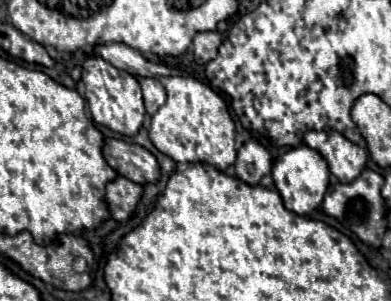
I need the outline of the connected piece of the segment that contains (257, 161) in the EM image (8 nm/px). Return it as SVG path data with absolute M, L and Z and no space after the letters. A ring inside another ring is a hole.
M250 140L238 150L234 168L236 168L236 176L242 182L254 186L262 180L262 176L270 172L272 156L264 144L260 144L258 140Z

